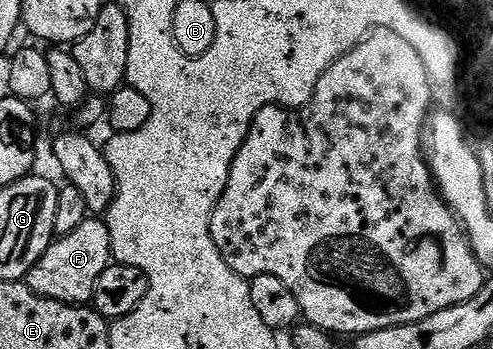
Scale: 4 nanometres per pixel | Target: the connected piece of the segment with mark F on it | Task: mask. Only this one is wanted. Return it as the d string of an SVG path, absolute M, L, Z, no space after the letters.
M88 219L72 231L72 235L64 235L51 241L50 246L40 255L24 280L36 295L56 299L69 305L89 306L94 300L96 279L104 275L104 271L112 264L110 236L105 220Z

